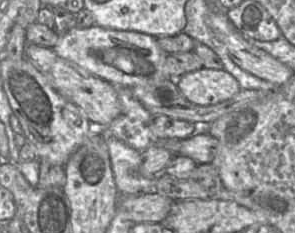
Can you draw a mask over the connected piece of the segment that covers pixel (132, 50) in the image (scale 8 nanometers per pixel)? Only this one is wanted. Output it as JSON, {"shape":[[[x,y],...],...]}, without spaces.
{"shape":[[[98,25],[88,28],[76,26],[66,34],[59,35],[53,50],[58,56],[116,86],[132,88],[169,78],[165,75],[167,53],[161,49],[156,37],[138,31],[116,30]]]}

